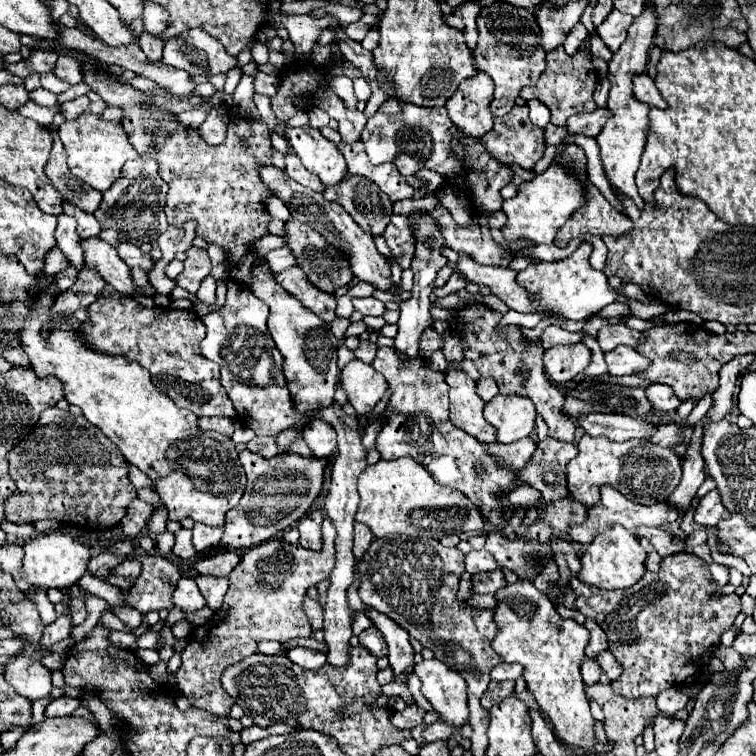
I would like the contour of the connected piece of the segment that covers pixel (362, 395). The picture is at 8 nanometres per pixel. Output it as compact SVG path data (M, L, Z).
M351 360L341 370L341 384L339 388L347 394L351 406L359 416L369 414L373 406L383 398L387 390L385 378L363 360Z

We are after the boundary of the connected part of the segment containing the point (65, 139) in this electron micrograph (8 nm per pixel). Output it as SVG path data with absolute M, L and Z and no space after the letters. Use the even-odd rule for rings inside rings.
M83 112L77 120L63 122L59 126L59 138L69 154L69 170L79 176L85 184L93 186L99 192L105 192L111 188L111 184L119 178L121 166L129 158L137 158L137 152L133 144L129 142L129 136L123 130L123 124L115 124L109 120L103 120L101 116L93 112Z

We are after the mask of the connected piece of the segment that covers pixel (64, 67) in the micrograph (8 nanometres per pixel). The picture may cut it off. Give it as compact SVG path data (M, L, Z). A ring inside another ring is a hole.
M61 54L53 72L59 78L63 78L67 84L79 84L83 80L83 66L71 54Z

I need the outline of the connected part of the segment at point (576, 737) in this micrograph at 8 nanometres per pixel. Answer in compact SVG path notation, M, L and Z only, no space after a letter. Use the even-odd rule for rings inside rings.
M531 580L507 584L501 592L495 592L495 600L493 620L497 624L497 636L493 640L493 650L499 652L503 662L519 662L525 666L523 678L527 688L535 696L541 712L549 716L555 736L561 742L593 746L597 742L593 732L595 720L589 712L589 700L579 672L585 660L589 630L573 618L561 618L551 600L539 592Z

